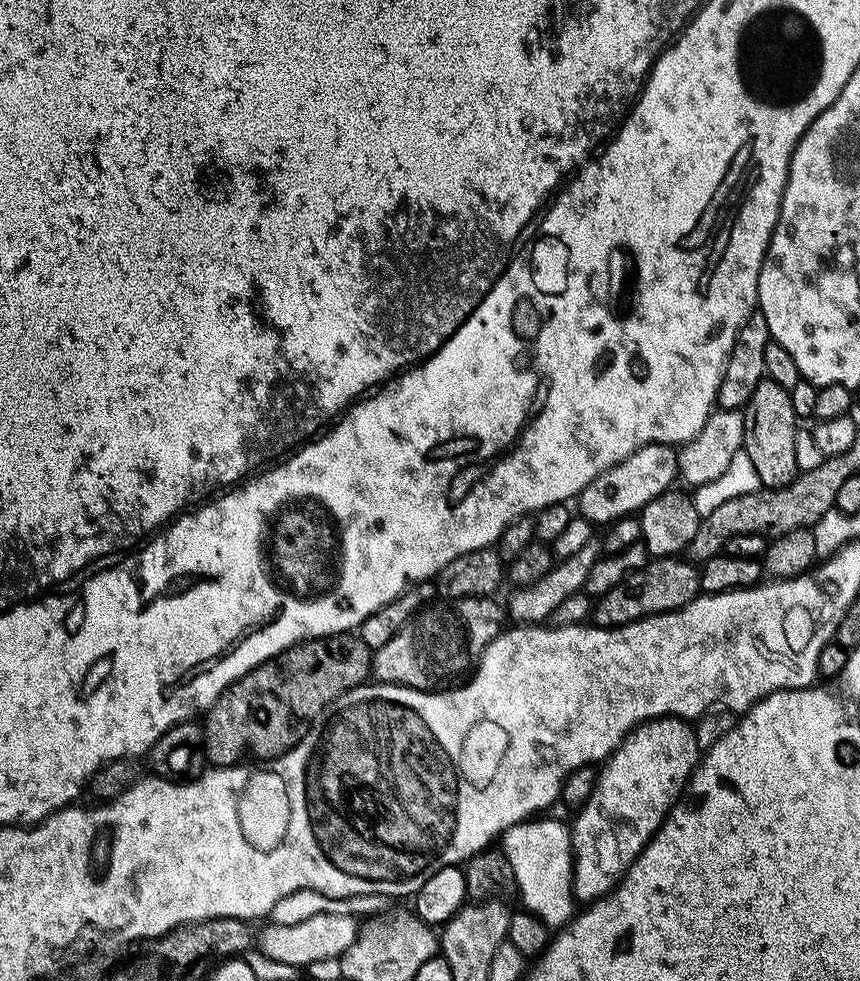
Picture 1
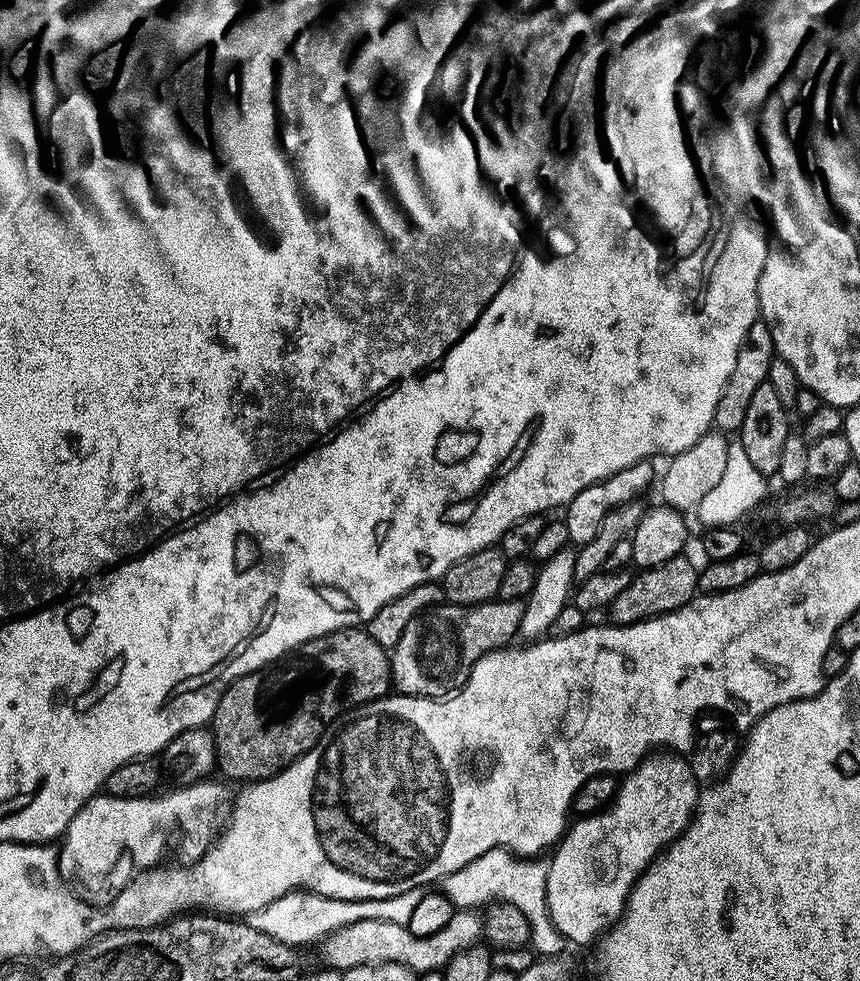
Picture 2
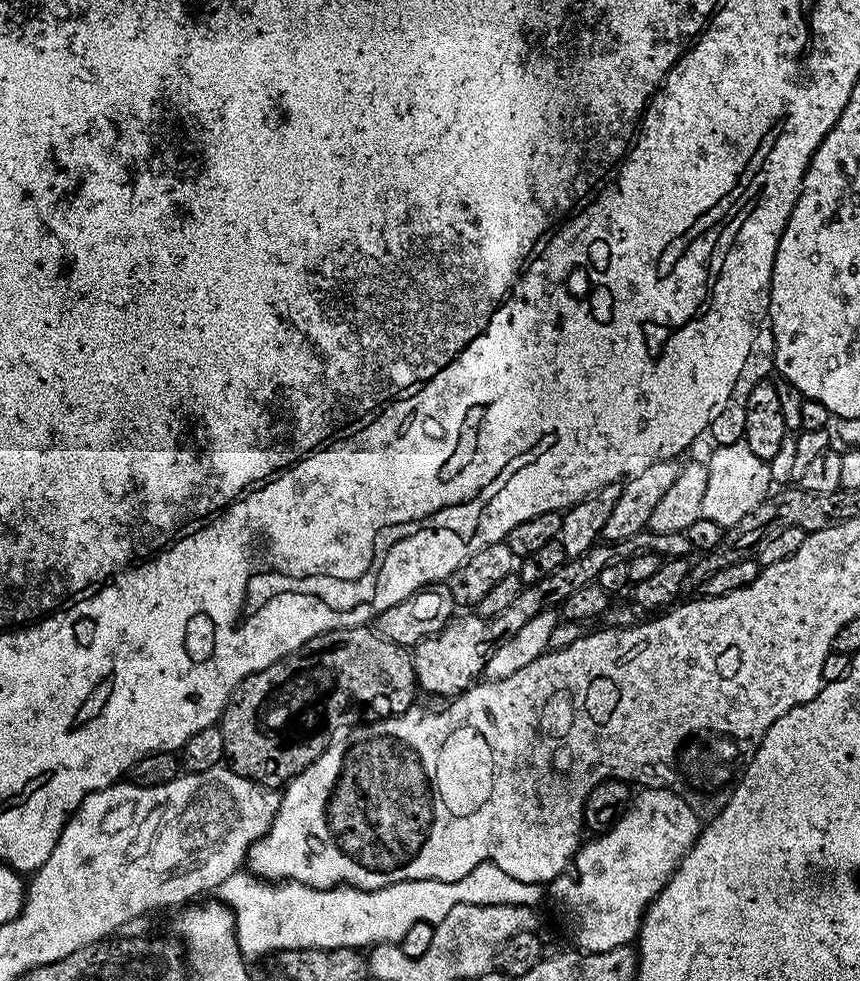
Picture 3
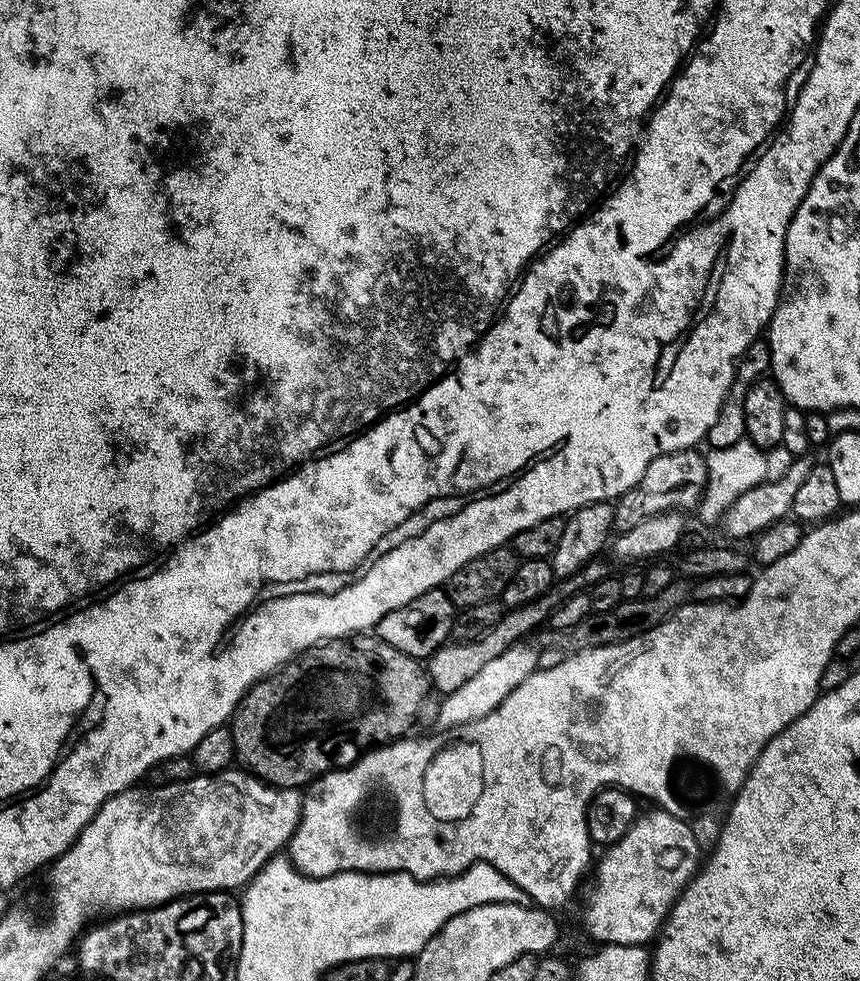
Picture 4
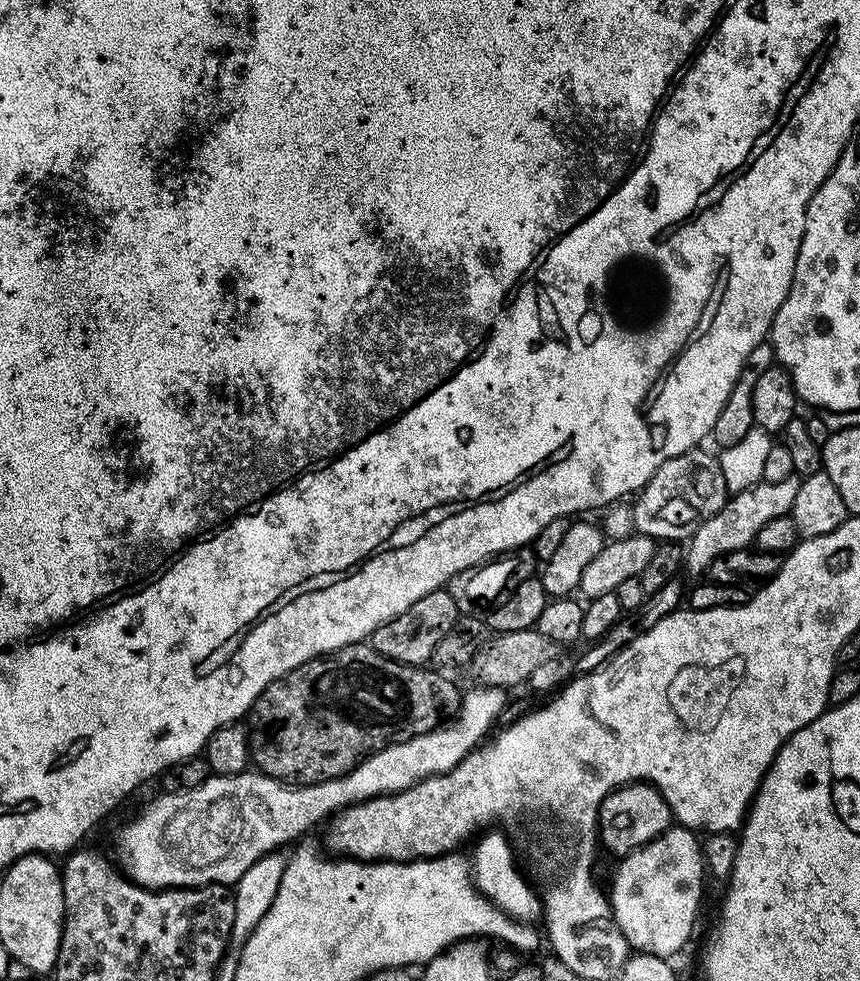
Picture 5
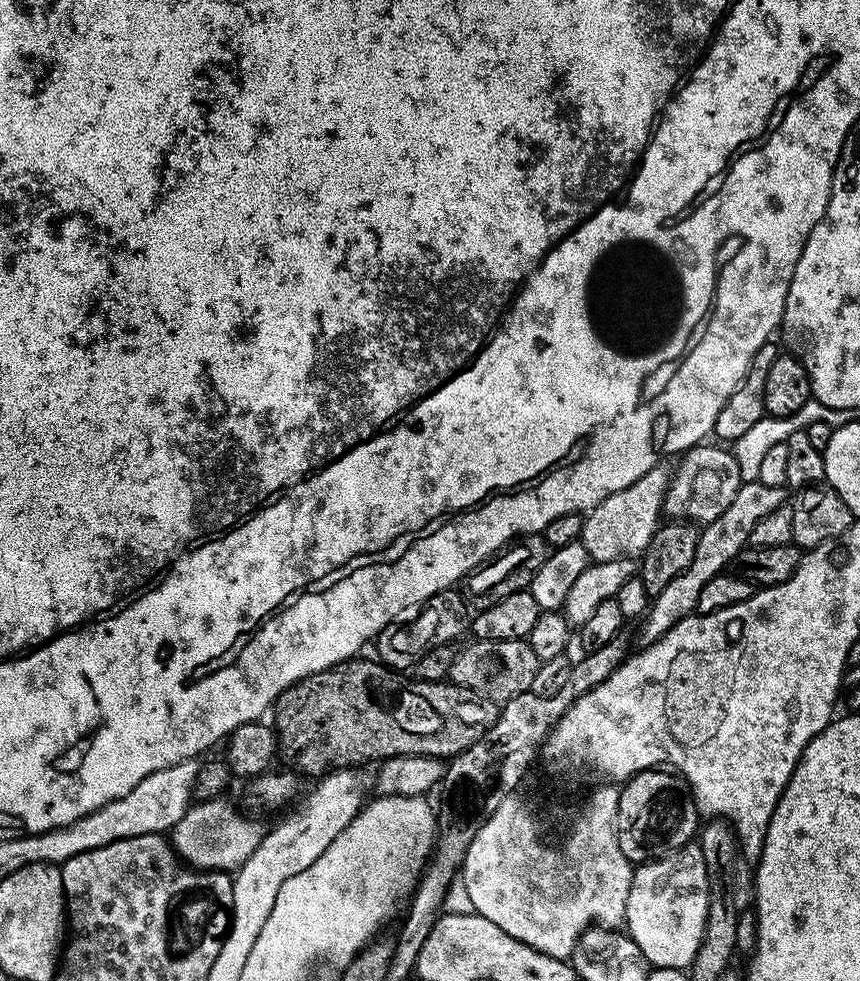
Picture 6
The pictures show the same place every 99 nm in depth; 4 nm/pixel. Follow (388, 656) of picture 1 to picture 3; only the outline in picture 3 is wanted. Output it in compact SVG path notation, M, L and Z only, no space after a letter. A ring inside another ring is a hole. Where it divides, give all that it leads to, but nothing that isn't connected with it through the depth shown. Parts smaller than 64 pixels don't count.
M648 530L643 533L642 539L623 540L621 544L614 545L602 542L592 547L589 552L583 552L578 558L565 559L563 564L559 564L547 578L539 580L537 584L523 585L518 598L514 598L513 604L506 606L502 614L485 617L475 614L453 615L442 630L419 640L411 649L412 670L419 691L429 692L432 696L448 696L444 698L459 696L481 679L486 662L494 654L494 650L500 648L511 636L518 634L518 630L522 630L522 626L526 626L526 622L530 622L534 614L545 609L555 609L563 604L566 598L570 598L574 590L582 590L582 586L593 583L597 577L611 569L608 567L615 562L616 556L620 562L626 562L631 556L637 556L645 549L653 552L655 556L673 560L683 560L693 551L683 532L656 533Z

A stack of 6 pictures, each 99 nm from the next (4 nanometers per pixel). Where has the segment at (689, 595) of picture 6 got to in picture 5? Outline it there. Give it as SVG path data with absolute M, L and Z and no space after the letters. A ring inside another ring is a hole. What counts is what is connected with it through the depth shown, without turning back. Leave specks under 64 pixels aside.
M792 473L785 481L776 483L760 481L753 487L733 493L722 510L706 518L706 522L702 522L702 526L698 526L696 533L687 541L683 563L686 572L696 576L692 578L703 577L710 562L714 562L714 558L722 558L722 554L730 554L730 550L749 547L755 541L758 530L762 530L762 526L766 526L774 518L791 513L801 482L802 478Z

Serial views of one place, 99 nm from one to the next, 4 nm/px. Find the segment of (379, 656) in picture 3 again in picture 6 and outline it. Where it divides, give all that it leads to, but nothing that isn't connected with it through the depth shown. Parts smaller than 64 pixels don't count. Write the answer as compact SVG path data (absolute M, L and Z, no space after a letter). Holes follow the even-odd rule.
M379 659L343 660L305 680L291 684L276 700L274 731L278 752L289 760L291 767L305 777L323 778L342 768L359 769L371 760L383 762L395 756L435 756L455 758L487 733L500 716L497 701L481 699L467 688L442 680L417 680L393 670Z

